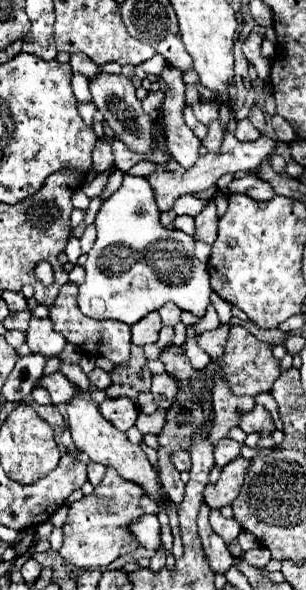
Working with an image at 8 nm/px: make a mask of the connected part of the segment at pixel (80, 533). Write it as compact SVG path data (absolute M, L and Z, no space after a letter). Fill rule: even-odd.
M106 468L104 480L94 486L90 496L82 496L70 506L66 524L64 524L64 544L58 550L60 556L80 568L100 568L108 566L122 554L134 552L140 544L130 532L130 524L144 516L144 510L138 506L144 490L140 484L124 480L114 468Z

